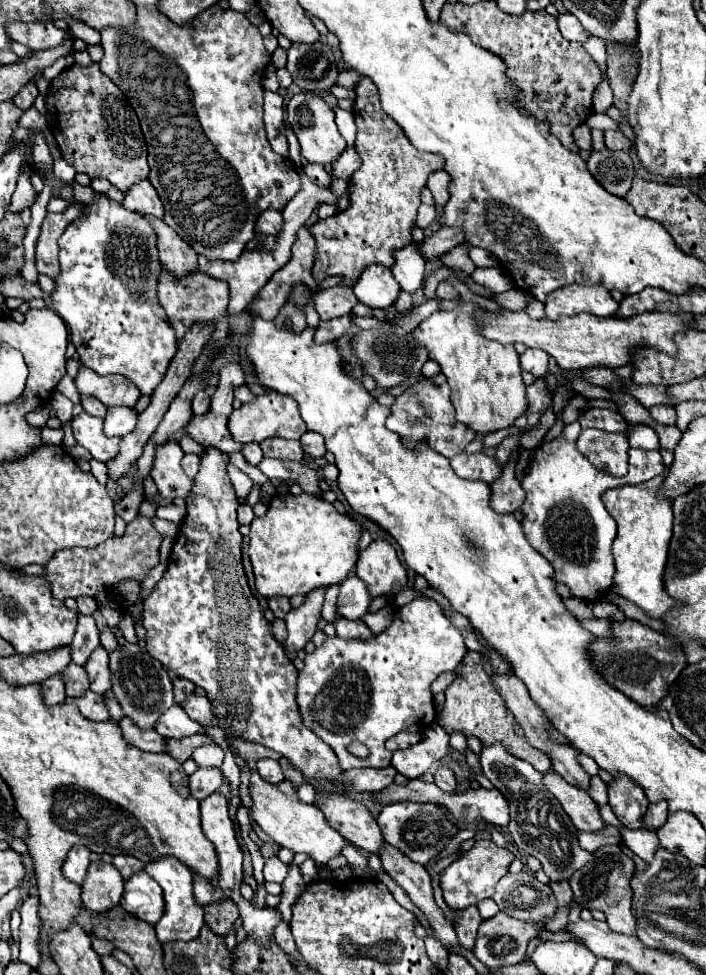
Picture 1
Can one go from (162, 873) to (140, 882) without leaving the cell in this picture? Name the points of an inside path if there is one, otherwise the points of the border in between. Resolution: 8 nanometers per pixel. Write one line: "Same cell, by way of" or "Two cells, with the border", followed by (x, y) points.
Two cells, with the border (145, 870), (157, 883), (159, 883), (164, 895), (164, 915), (160, 918), (160, 921), (154, 926)

